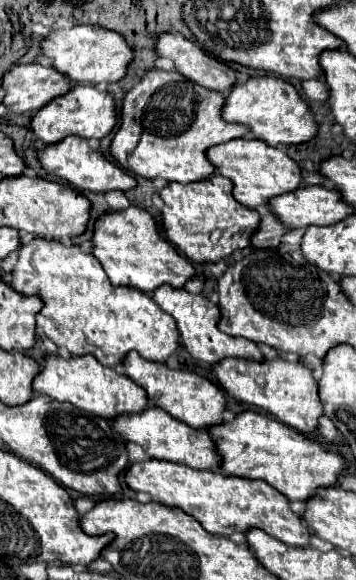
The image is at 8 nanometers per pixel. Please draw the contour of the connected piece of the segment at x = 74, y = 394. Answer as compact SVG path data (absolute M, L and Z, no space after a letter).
M91 353L71 359L61 359L59 355L47 355L41 373L33 381L33 391L37 395L49 395L55 401L67 401L77 409L97 413L99 417L105 417L109 421L121 415L141 413L149 405L145 389L141 389L127 375L119 375L115 369L103 367Z

